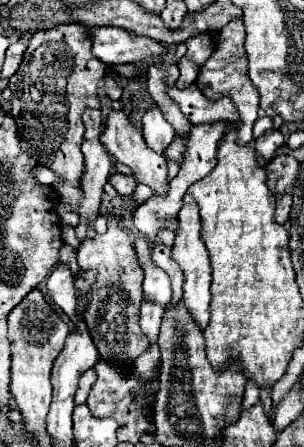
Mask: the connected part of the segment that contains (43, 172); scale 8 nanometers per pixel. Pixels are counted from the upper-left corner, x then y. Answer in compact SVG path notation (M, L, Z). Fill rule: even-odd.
M36 166L32 172L34 172L34 178L36 178L38 182L48 184L48 186L50 186L50 184L54 184L54 182L58 180L58 176L56 176L50 168L44 168L44 166Z

